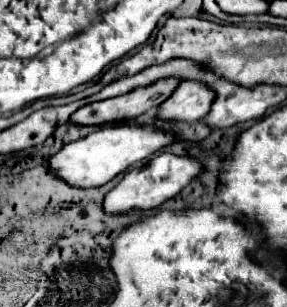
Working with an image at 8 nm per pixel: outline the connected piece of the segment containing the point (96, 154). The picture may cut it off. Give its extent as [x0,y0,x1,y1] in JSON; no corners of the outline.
[48,123,174,189]

